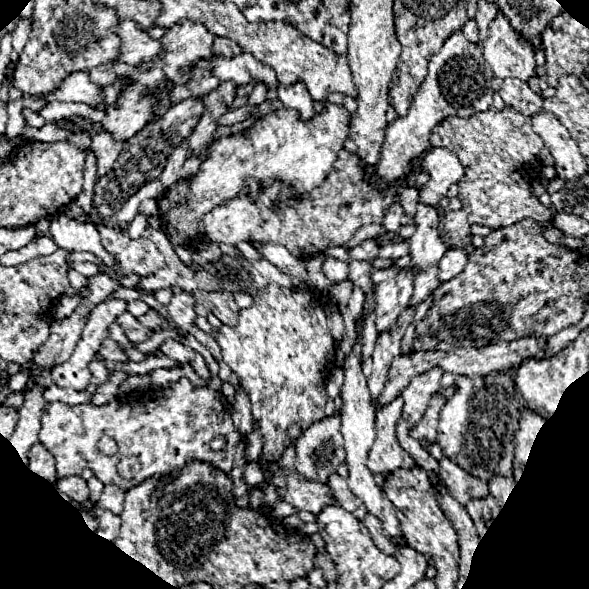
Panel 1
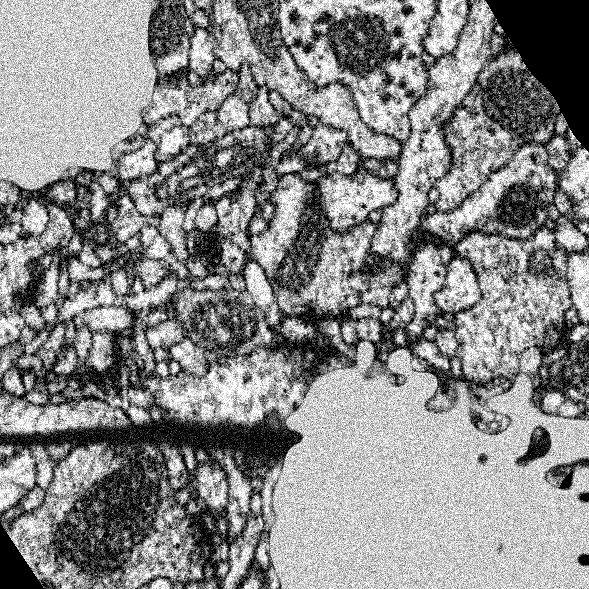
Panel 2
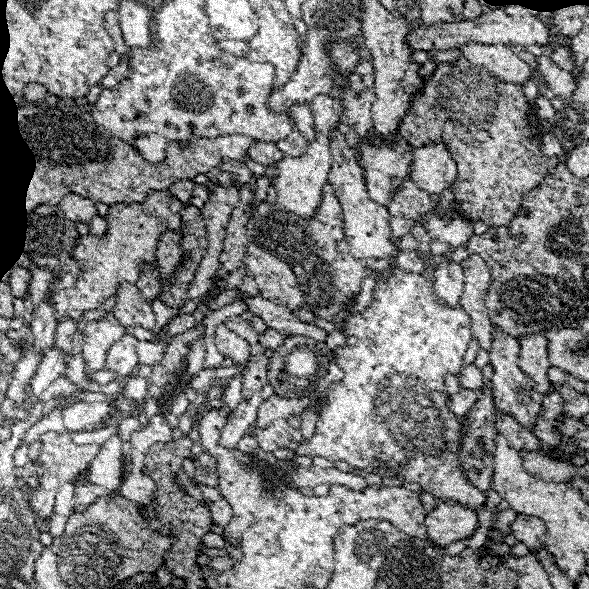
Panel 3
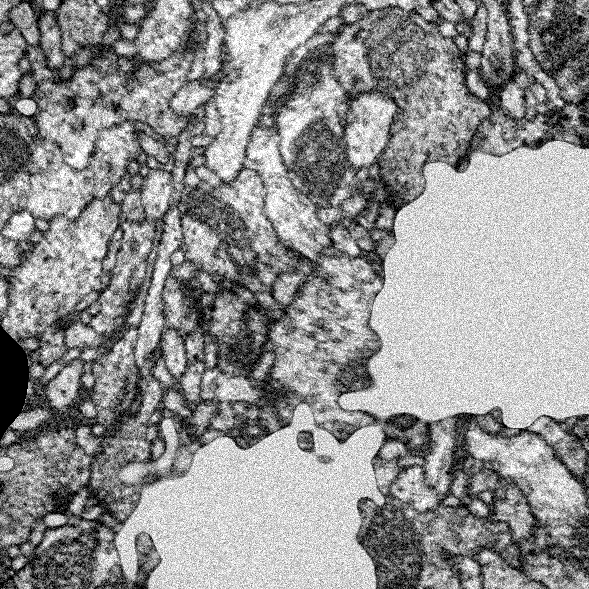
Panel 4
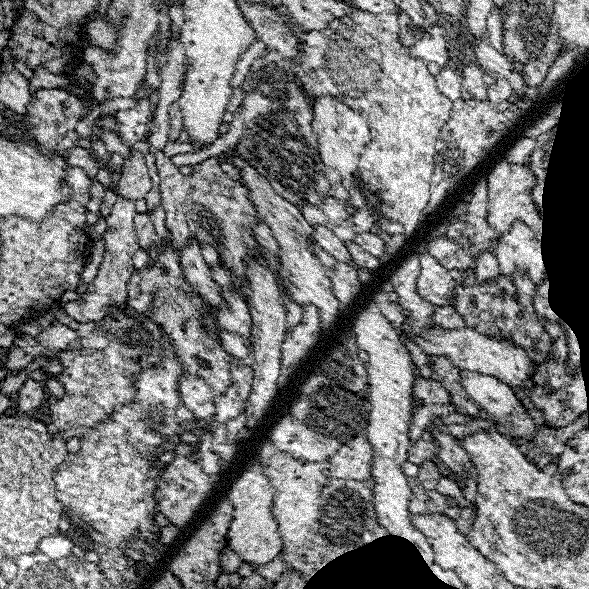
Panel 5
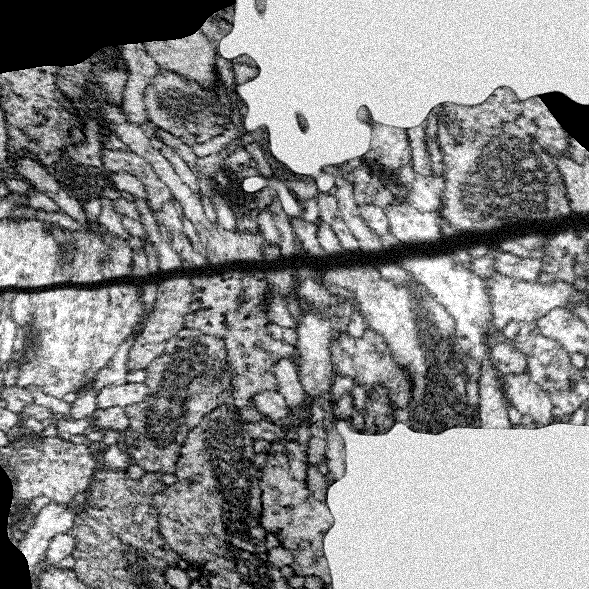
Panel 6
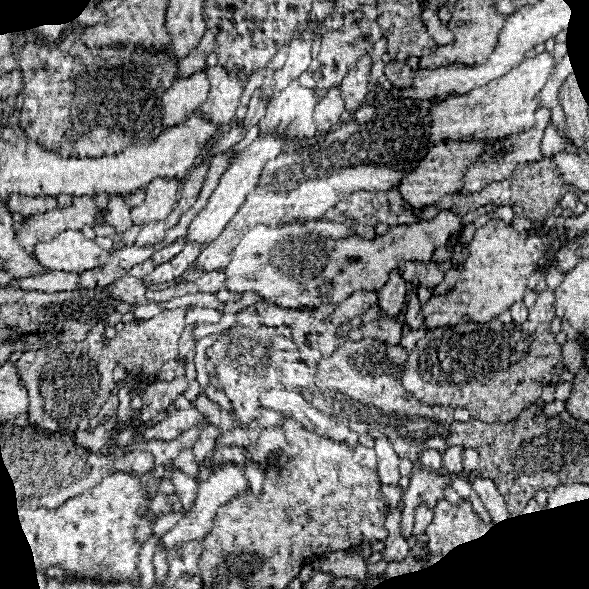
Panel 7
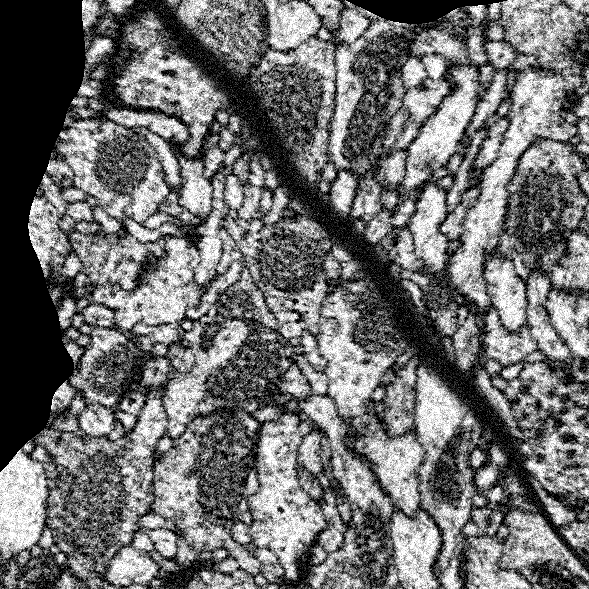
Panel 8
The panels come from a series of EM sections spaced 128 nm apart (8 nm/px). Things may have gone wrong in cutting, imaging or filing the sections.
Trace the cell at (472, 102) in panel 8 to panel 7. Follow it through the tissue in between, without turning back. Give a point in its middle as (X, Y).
(71, 252)

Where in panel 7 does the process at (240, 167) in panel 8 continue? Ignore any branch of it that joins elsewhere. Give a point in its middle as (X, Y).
(206, 441)

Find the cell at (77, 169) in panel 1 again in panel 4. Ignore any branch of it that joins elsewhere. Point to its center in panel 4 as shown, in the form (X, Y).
(52, 340)

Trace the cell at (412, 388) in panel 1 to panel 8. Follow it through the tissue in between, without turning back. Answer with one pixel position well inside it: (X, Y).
(508, 348)

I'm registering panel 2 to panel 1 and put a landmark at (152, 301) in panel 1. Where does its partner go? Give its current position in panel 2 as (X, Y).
(131, 328)

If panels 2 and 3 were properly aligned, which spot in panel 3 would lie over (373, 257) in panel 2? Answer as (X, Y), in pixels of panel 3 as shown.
(358, 222)

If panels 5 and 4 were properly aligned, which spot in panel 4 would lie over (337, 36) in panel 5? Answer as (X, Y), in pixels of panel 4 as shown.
(386, 23)

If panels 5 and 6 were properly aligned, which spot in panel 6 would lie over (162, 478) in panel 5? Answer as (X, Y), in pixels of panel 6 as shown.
(254, 495)

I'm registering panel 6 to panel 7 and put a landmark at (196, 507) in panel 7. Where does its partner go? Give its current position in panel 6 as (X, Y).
(90, 214)

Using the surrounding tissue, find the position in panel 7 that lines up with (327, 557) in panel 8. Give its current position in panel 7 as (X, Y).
(513, 216)

